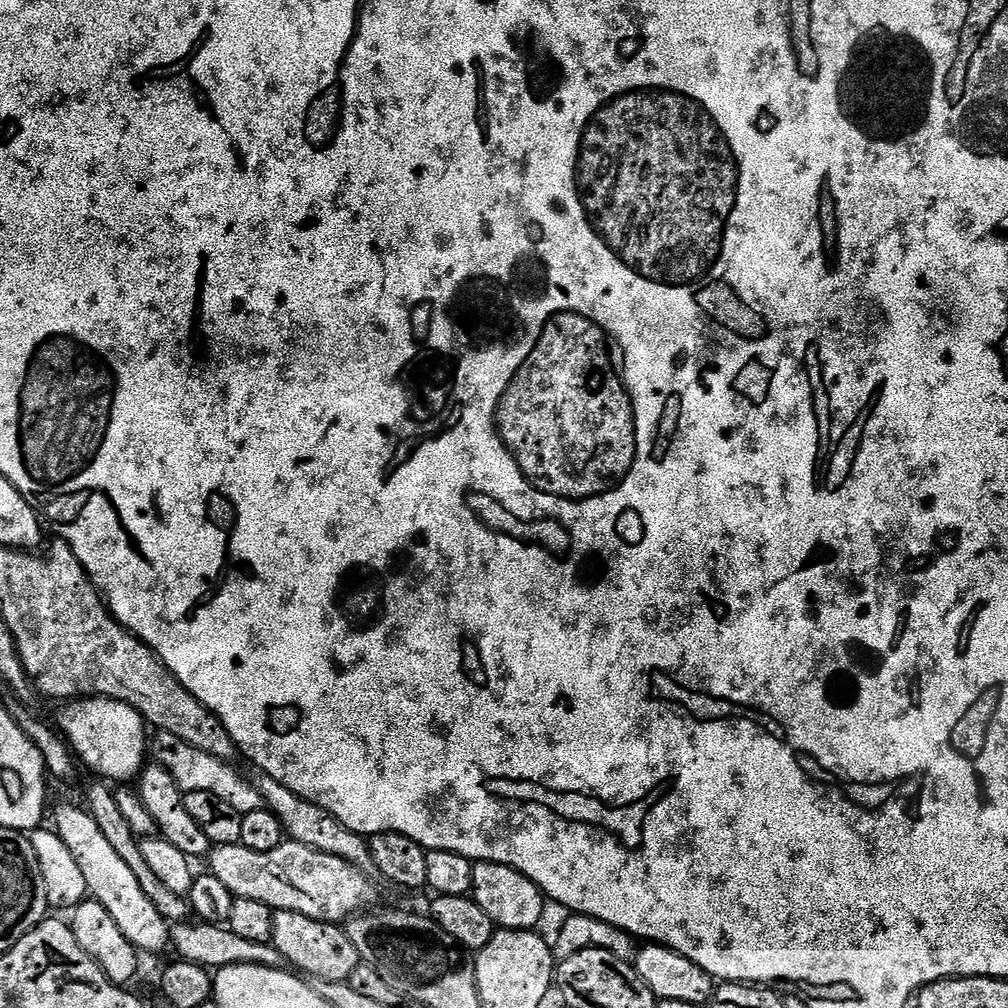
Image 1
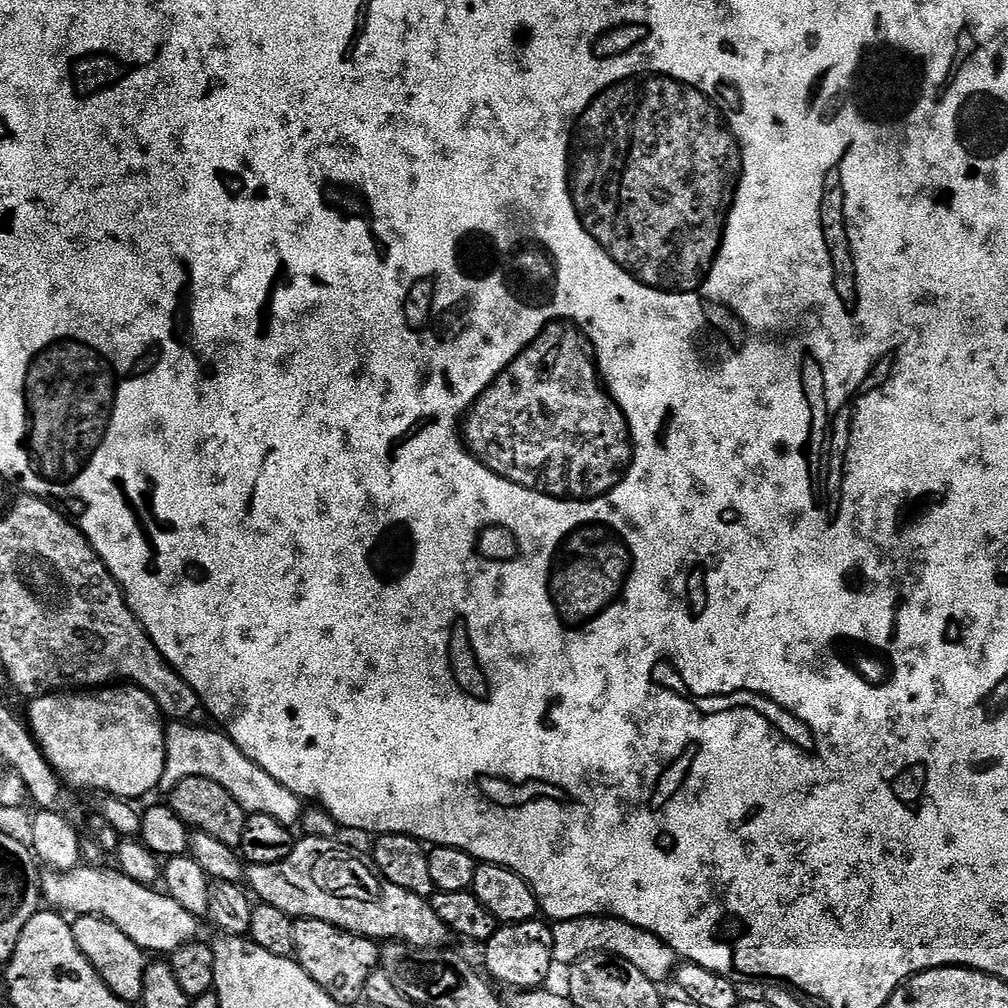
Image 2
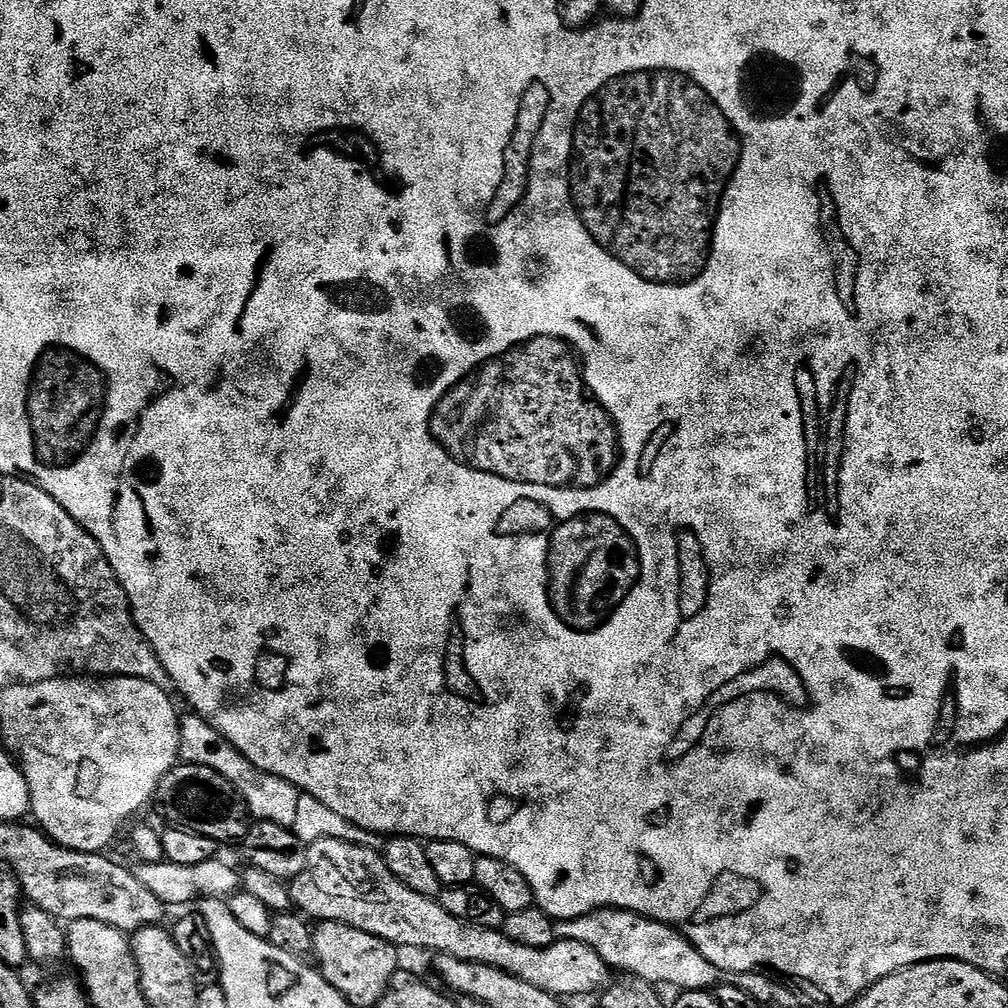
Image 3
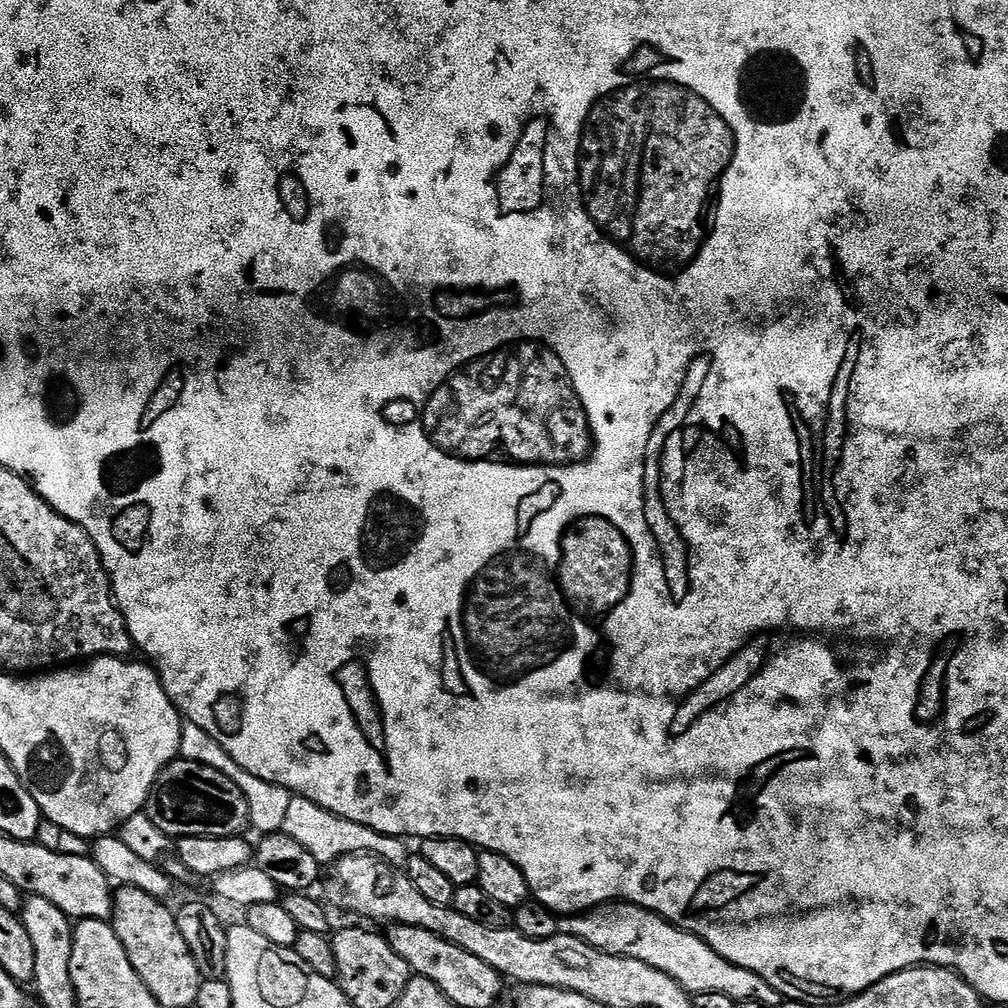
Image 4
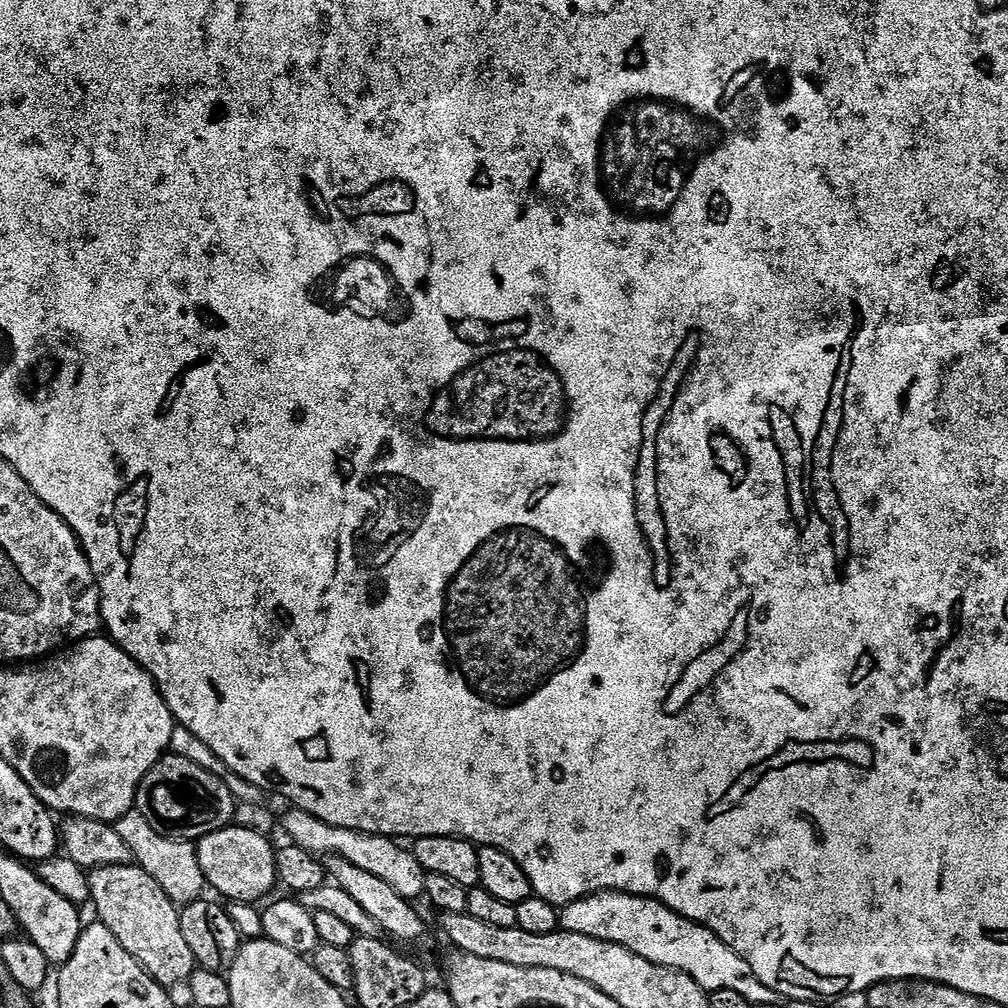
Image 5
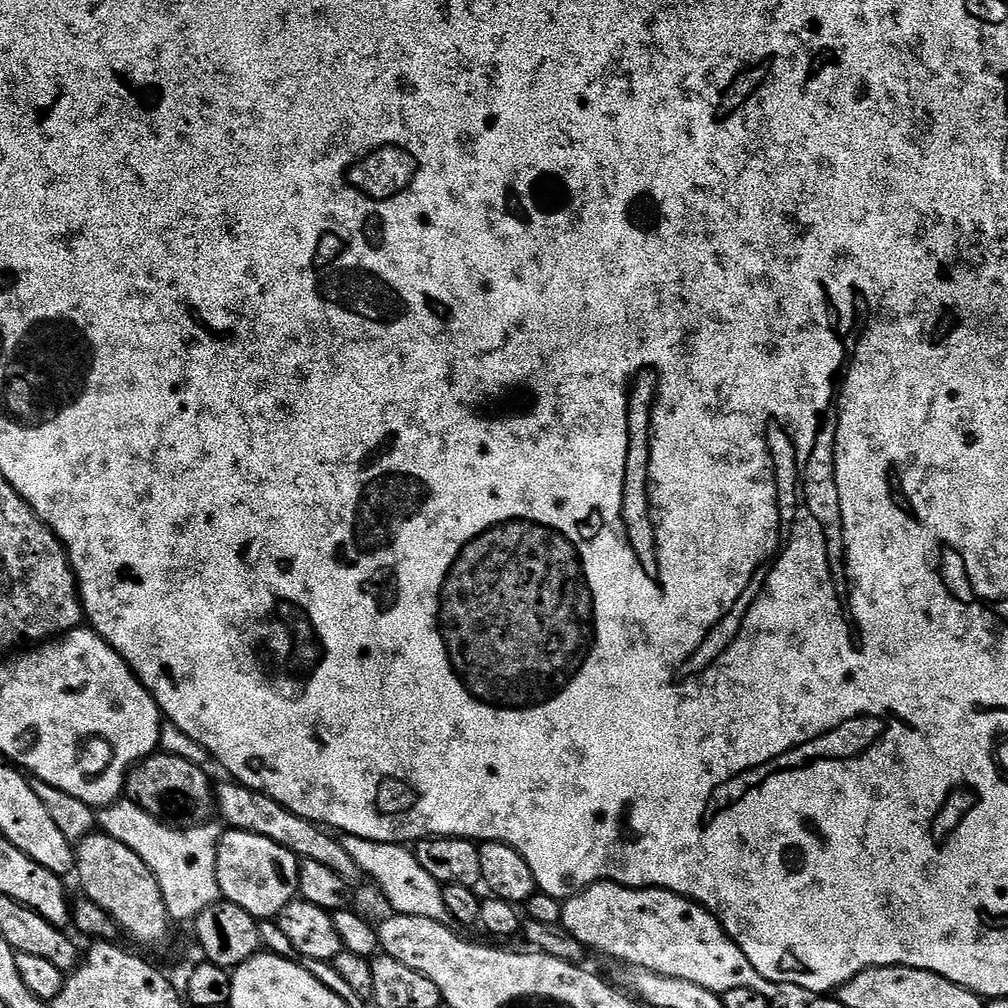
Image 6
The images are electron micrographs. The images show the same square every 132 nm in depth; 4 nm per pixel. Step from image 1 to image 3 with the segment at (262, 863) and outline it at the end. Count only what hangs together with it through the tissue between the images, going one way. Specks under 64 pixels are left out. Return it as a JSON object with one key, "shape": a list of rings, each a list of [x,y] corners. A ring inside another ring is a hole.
{"shape":[[[319,840],[308,845],[306,870],[302,870],[302,874],[298,874],[295,880],[291,881],[290,891],[293,905],[313,921],[337,920],[358,930],[366,930],[366,934],[374,934],[401,949],[425,948],[426,951],[432,952],[431,954],[462,958],[466,962],[478,962],[496,967],[508,975],[513,975],[514,978],[522,979],[523,982],[528,982],[559,998],[588,996],[591,992],[596,994],[607,988],[610,983],[608,964],[602,958],[598,958],[598,954],[594,954],[594,950],[590,950],[585,944],[557,939],[556,943],[545,948],[522,946],[511,940],[499,928],[474,926],[470,922],[462,922],[462,918],[454,918],[454,914],[442,910],[439,899],[431,900],[422,894],[414,894],[414,890],[402,886],[402,882],[398,882],[398,878],[390,874],[381,853],[357,844],[347,844],[341,840]]]}

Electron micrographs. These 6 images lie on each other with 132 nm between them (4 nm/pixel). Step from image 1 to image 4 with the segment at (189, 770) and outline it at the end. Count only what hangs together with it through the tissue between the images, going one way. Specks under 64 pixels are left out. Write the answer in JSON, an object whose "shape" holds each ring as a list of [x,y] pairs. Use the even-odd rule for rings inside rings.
{"shape":[[[187,722],[181,723],[180,756],[190,762],[198,762],[202,766],[210,766],[210,770],[218,770],[218,774],[226,774],[226,778],[234,782],[234,786],[238,786],[238,790],[242,790],[246,798],[250,810],[250,824],[253,829],[257,828],[257,833],[284,831],[286,813],[293,793],[287,792],[274,782],[262,782],[262,778],[254,778],[254,774],[246,774],[246,770],[242,770],[242,766],[238,766],[238,762],[234,762],[234,758],[230,758],[230,754],[226,754],[226,750],[222,750],[222,746],[218,746],[218,742],[214,742],[214,738],[210,738],[210,734],[202,730],[202,726],[194,726]]]}

